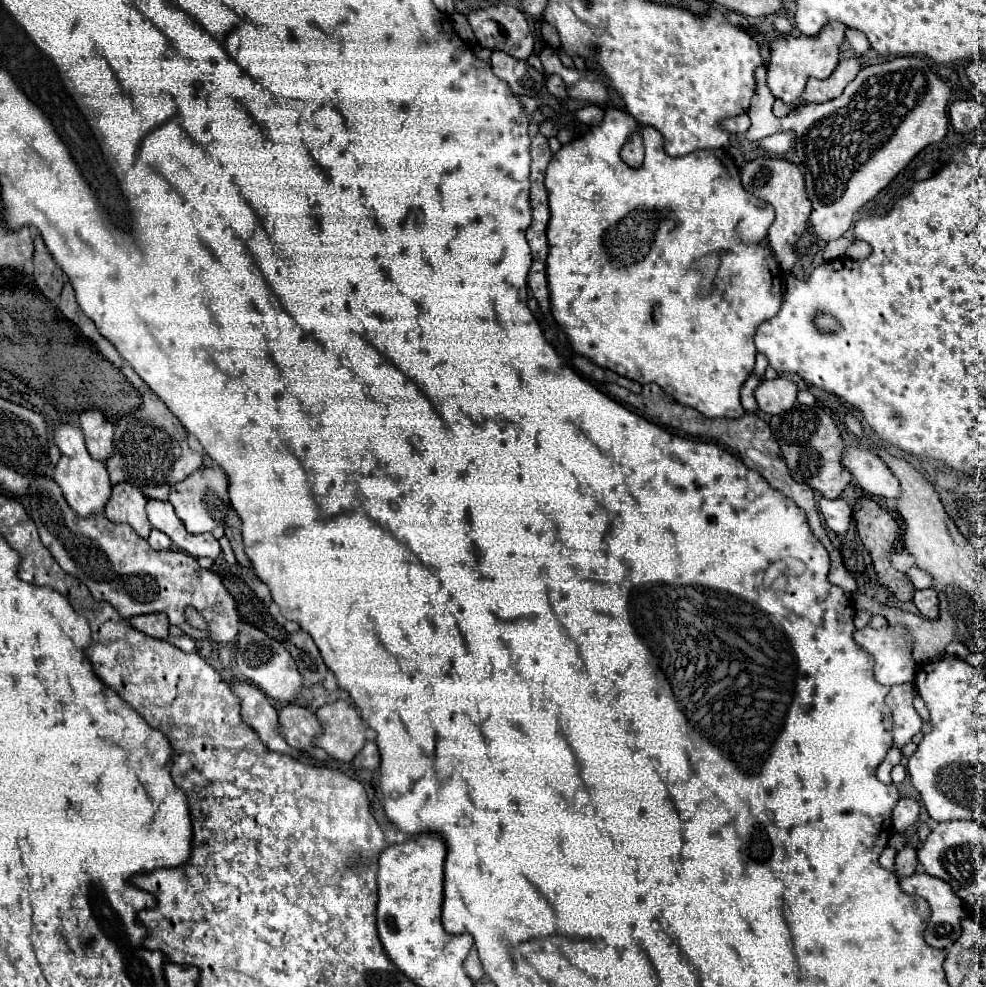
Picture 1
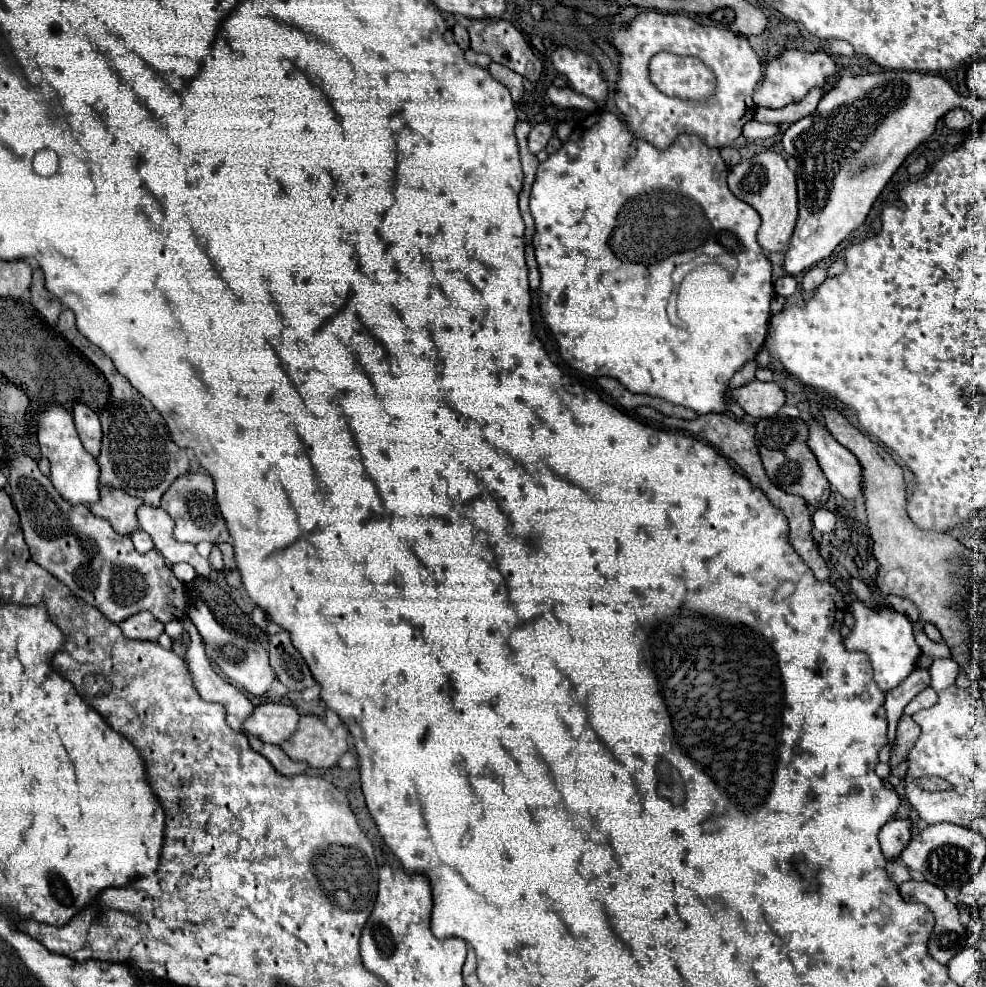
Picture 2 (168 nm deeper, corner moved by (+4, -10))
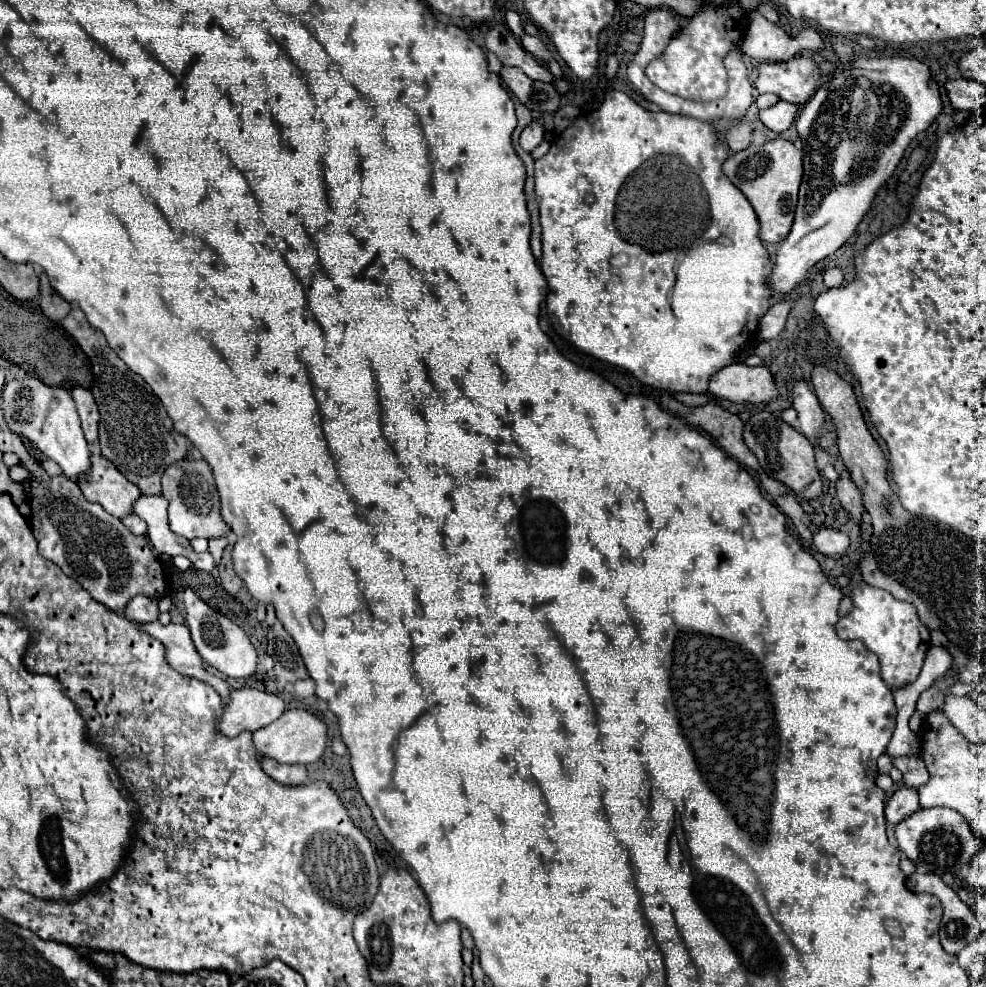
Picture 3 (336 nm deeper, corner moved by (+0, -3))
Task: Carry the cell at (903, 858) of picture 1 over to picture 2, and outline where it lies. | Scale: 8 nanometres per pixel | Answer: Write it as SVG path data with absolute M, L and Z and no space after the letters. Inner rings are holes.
M891 819L879 833L879 843L889 859L897 859L911 839L911 819Z

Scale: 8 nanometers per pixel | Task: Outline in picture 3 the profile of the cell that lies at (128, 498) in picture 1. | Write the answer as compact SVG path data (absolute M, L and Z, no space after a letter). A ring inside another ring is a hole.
M101 454L91 456L91 462L91 472L85 474L85 478L77 478L83 496L89 502L101 504L109 514L117 518L131 514L135 500L141 496L139 488L133 486L125 476L121 476L109 460L101 458Z

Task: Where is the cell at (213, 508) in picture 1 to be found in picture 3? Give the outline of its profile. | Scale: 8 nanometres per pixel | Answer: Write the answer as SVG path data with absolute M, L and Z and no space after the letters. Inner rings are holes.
M181 460L169 466L163 474L163 496L169 500L169 526L175 534L193 538L221 538L229 534L229 526L221 518L219 494L213 472L205 460Z

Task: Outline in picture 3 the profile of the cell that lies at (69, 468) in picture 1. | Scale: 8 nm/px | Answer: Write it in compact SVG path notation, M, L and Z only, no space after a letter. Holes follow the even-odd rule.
M23 376L17 380L9 380L5 384L1 402L1 410L5 414L5 420L9 422L9 428L29 438L47 458L55 460L63 470L63 476L75 480L89 472L91 450L83 436L75 402L67 390L47 386L33 376Z

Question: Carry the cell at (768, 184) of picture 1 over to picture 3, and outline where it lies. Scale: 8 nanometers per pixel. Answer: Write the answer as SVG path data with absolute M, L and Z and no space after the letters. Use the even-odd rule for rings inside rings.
M775 138L763 146L749 146L727 158L723 164L727 178L747 194L759 218L759 236L767 244L783 242L793 224L793 214L797 206L797 192L803 176L803 154L793 146L793 142Z

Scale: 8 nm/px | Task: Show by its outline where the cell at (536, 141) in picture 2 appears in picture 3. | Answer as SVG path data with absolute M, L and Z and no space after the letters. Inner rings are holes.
M531 122L529 128L523 130L519 144L521 144L523 150L531 152L531 150L533 150L535 146L539 146L543 140L545 140L545 128L543 128L539 122Z

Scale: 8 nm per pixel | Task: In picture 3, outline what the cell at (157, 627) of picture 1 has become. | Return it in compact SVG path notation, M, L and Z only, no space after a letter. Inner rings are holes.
M137 596L133 598L133 602L129 602L129 606L123 612L131 622L135 624L149 624L155 622L159 618L159 608L157 608L157 600L153 598L145 598L145 596Z

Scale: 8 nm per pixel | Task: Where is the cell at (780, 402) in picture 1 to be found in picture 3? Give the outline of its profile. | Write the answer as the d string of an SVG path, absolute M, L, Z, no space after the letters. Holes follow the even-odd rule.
M731 364L717 372L709 382L711 394L729 402L767 404L777 400L779 392L767 366L749 368L745 364Z

